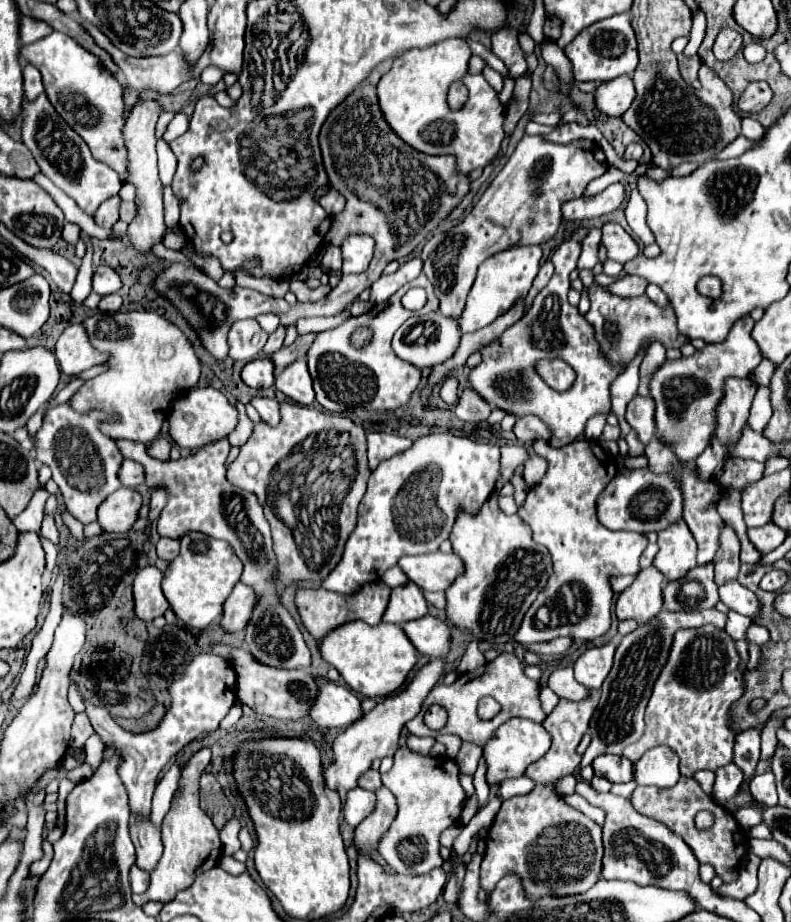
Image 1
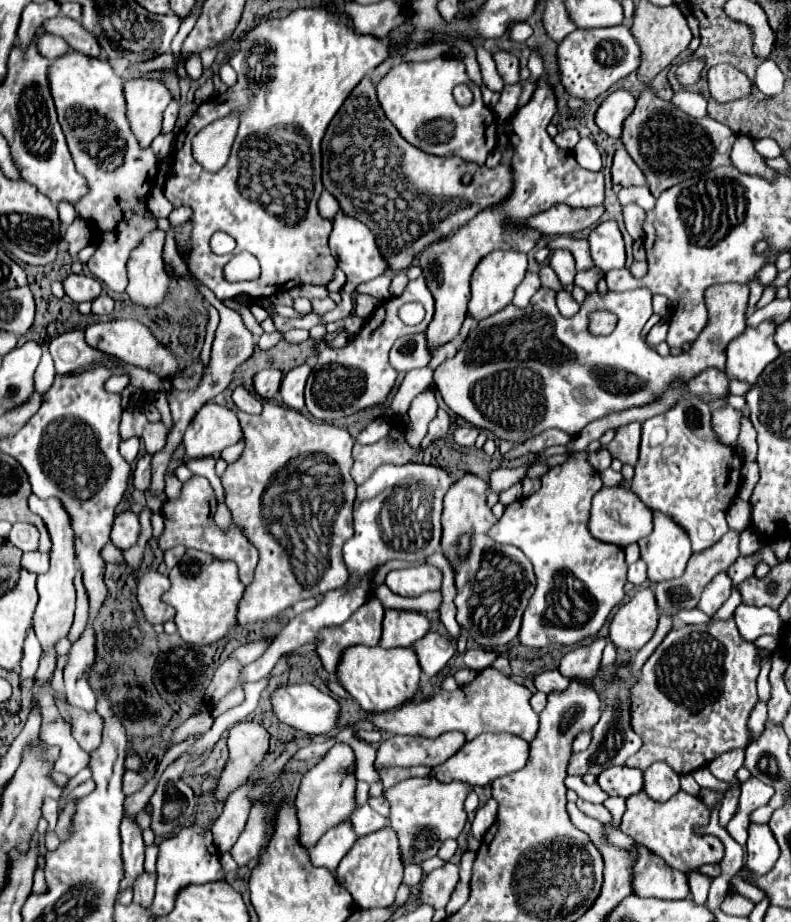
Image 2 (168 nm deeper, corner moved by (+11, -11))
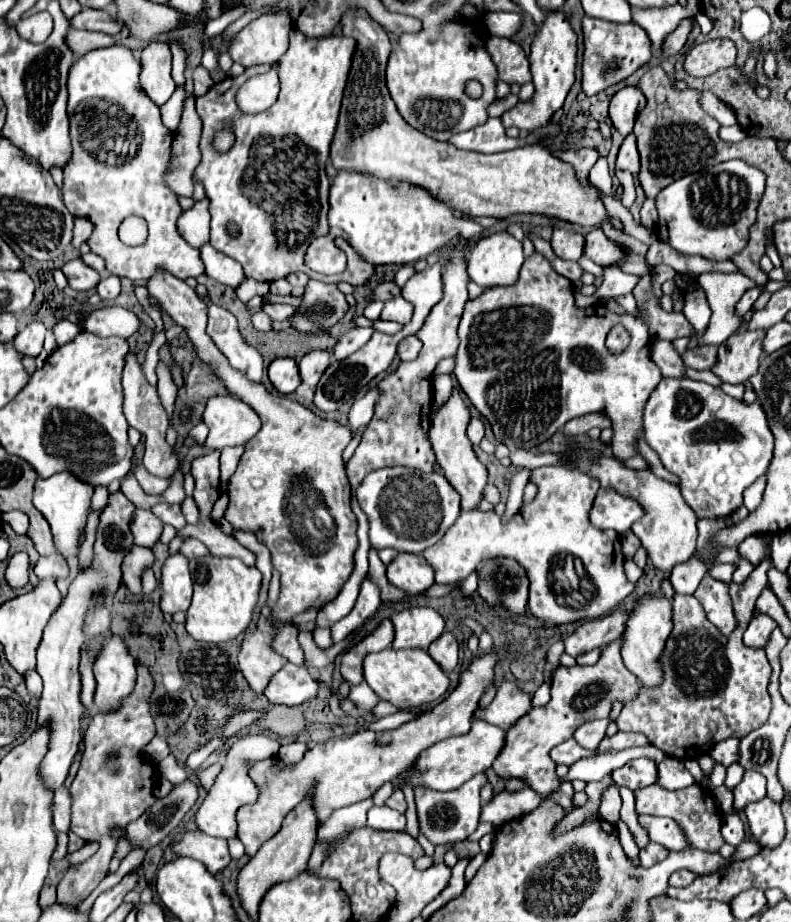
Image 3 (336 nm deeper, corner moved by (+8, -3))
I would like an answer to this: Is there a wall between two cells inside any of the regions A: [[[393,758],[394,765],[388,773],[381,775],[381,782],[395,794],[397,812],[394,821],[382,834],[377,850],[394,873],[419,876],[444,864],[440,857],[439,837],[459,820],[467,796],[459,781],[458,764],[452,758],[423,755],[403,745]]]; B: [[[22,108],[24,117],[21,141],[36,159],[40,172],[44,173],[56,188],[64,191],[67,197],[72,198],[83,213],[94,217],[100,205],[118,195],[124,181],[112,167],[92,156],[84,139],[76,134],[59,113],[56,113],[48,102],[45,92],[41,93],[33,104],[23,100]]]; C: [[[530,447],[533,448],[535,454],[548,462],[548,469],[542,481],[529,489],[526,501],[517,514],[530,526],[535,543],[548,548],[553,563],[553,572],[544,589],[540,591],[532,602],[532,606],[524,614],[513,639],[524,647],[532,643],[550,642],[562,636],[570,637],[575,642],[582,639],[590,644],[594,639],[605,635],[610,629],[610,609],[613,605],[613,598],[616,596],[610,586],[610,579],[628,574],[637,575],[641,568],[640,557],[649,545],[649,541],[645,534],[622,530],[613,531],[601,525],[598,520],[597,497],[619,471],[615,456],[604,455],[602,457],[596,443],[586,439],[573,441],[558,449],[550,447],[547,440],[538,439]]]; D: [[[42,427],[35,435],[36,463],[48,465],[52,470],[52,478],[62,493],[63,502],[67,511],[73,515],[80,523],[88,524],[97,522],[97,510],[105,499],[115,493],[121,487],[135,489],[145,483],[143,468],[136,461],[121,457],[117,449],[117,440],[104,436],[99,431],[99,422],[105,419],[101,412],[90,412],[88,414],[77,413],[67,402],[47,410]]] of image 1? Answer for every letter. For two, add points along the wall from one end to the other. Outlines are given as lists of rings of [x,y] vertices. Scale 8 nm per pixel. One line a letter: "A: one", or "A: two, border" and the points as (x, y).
A: one
B: one
C: one
D: two, border (123, 460), (116, 472), (116, 477), (121, 486)

